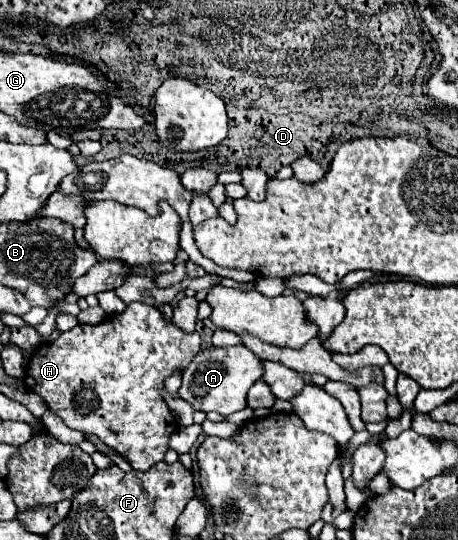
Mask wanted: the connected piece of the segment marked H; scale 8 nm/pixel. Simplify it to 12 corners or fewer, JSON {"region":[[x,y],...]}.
{"region":[[135,302],[41,344],[25,386],[135,470],[201,336]]}

